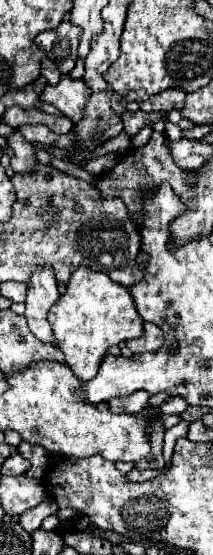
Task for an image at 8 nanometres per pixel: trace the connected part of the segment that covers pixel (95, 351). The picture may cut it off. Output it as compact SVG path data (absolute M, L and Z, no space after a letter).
M85 265L71 275L67 291L49 311L49 323L53 327L55 339L59 341L59 349L65 353L65 363L81 381L95 377L99 363L109 347L143 335L143 319L137 313L129 287L123 287L109 275L93 271Z

